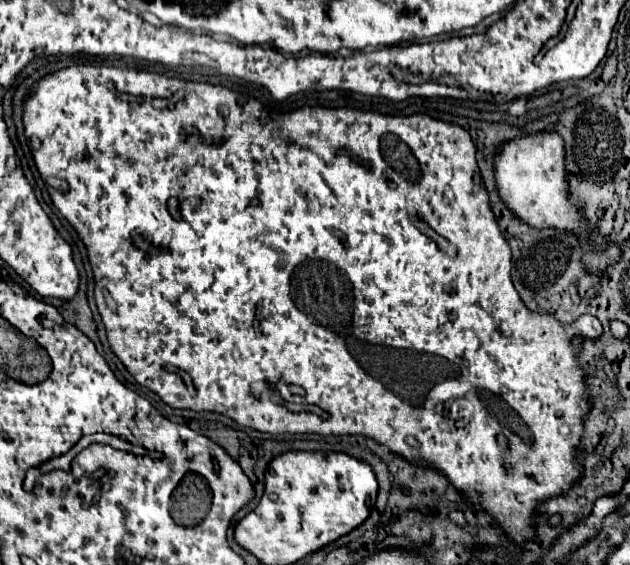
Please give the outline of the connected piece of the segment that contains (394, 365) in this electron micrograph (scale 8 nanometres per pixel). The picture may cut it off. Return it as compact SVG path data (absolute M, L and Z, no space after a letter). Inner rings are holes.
M71 65L39 79L37 89L33 87L23 101L23 125L25 135L35 135L41 141L33 157L43 181L47 183L53 205L85 243L95 277L97 309L107 329L111 351L139 385L157 393L169 407L221 413L235 423L261 433L371 437L409 463L433 467L443 473L471 507L485 511L493 519L493 525L515 543L535 541L533 515L539 513L539 505L549 497L565 495L567 489L581 481L585 465L577 447L583 435L585 415L589 413L589 391L585 385L585 373L579 367L571 345L573 329L569 325L561 325L561 321L549 317L549 313L531 313L525 309L525 303L521 303L509 275L511 251L489 209L485 185L479 169L475 167L475 145L463 127L431 119L423 113L393 117L347 107L301 107L289 113L269 113L255 97L245 97L223 85L105 65ZM155 99L167 101L167 107L155 109ZM385 133L397 135L417 157L421 167L419 181L407 181L385 163L379 151L379 139ZM171 197L177 197L177 205L181 205L179 219L169 213L167 199ZM261 381L267 383L269 393L253 397L251 385ZM287 385L299 385L305 391L303 403L299 401L299 405L295 405L295 401L289 401L299 397L289 395ZM297 409L303 413L305 423L295 421ZM503 409L513 409L525 421L533 435L531 443L523 441L503 423ZM499 435L507 439L507 447L501 445Z

